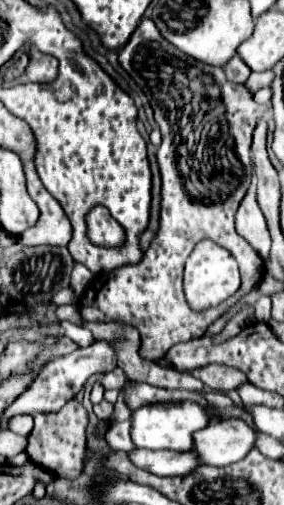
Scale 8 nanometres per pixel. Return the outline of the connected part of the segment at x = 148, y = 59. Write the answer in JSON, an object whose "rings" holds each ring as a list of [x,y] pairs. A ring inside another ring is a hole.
{"rings":[[[143,20],[143,22],[139,24],[139,28],[137,28],[137,30],[133,32],[133,36],[129,38],[129,42],[121,48],[121,52],[119,52],[119,64],[133,76],[133,80],[139,84],[139,88],[141,88],[141,90],[145,92],[145,96],[149,98],[149,104],[151,104],[153,114],[155,114],[155,122],[157,122],[157,126],[159,126],[159,130],[161,130],[161,136],[163,136],[163,142],[161,142],[161,146],[159,146],[159,150],[157,150],[157,164],[159,164],[159,172],[161,172],[159,230],[157,230],[155,238],[151,240],[151,246],[143,252],[141,262],[131,264],[131,266],[121,266],[121,268],[117,268],[117,270],[111,270],[109,276],[105,278],[105,282],[99,286],[99,290],[97,290],[97,286],[93,286],[93,288],[81,298],[81,316],[83,316],[83,320],[89,320],[89,322],[93,322],[93,320],[101,320],[101,322],[123,320],[123,322],[129,322],[129,324],[137,326],[139,332],[141,332],[141,356],[143,356],[145,360],[159,360],[159,358],[163,358],[163,356],[167,354],[167,350],[169,350],[171,346],[175,346],[175,344],[179,344],[179,342],[187,342],[187,340],[199,338],[199,336],[207,330],[207,326],[209,326],[211,322],[215,322],[215,318],[219,318],[219,316],[221,316],[229,306],[233,306],[241,296],[249,294],[249,292],[255,288],[255,284],[263,278],[263,260],[259,258],[259,254],[255,254],[255,250],[251,248],[251,244],[249,244],[247,240],[239,238],[239,234],[235,232],[235,212],[237,212],[237,208],[239,208],[239,204],[241,204],[241,200],[243,200],[243,196],[245,196],[245,192],[247,192],[247,188],[249,188],[249,182],[251,182],[251,156],[249,156],[249,150],[251,150],[251,136],[253,136],[253,130],[255,130],[255,126],[257,126],[257,122],[259,122],[259,116],[263,118],[263,116],[267,114],[267,106],[263,106],[263,108],[259,110],[259,104],[253,100],[253,94],[245,88],[245,84],[229,82],[229,80],[225,78],[223,68],[213,68],[213,66],[209,66],[209,64],[197,62],[197,60],[193,60],[191,56],[187,56],[187,54],[183,54],[181,50],[177,50],[171,42],[167,42],[167,40],[159,34],[159,30],[157,30],[157,26],[153,24],[153,20]],[[201,240],[211,240],[211,242],[215,242],[215,244],[221,244],[223,248],[227,248],[227,250],[237,258],[239,270],[241,270],[241,288],[237,290],[235,296],[231,296],[229,300],[221,302],[219,306],[215,306],[215,308],[205,308],[205,310],[201,310],[201,312],[195,312],[195,310],[191,310],[191,306],[187,304],[187,300],[185,300],[185,296],[183,296],[183,271],[187,256],[191,254],[191,250],[195,248],[195,244],[201,242]]]}

